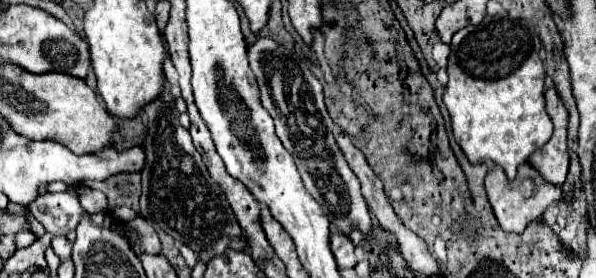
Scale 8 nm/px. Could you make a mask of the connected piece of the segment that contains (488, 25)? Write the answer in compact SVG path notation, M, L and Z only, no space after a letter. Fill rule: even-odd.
M486 17L480 25L468 25L454 33L452 55L448 59L448 85L444 91L444 105L452 117L454 139L466 153L470 163L492 159L500 165L508 179L516 177L516 167L530 159L552 135L552 121L546 113L544 99L544 65L540 59L538 29L526 19Z

